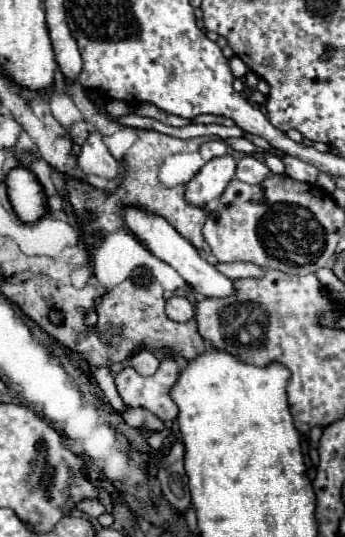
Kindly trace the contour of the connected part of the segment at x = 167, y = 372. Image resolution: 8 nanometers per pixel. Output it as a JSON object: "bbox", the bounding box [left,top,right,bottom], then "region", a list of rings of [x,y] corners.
{"bbox":[115,358,179,422],"region":[[[165,358],[153,376],[141,376],[127,366],[115,376],[115,386],[127,408],[145,406],[167,422],[175,420],[179,412],[177,404],[171,398],[171,388],[175,386],[177,376],[177,364],[171,358]]]}

